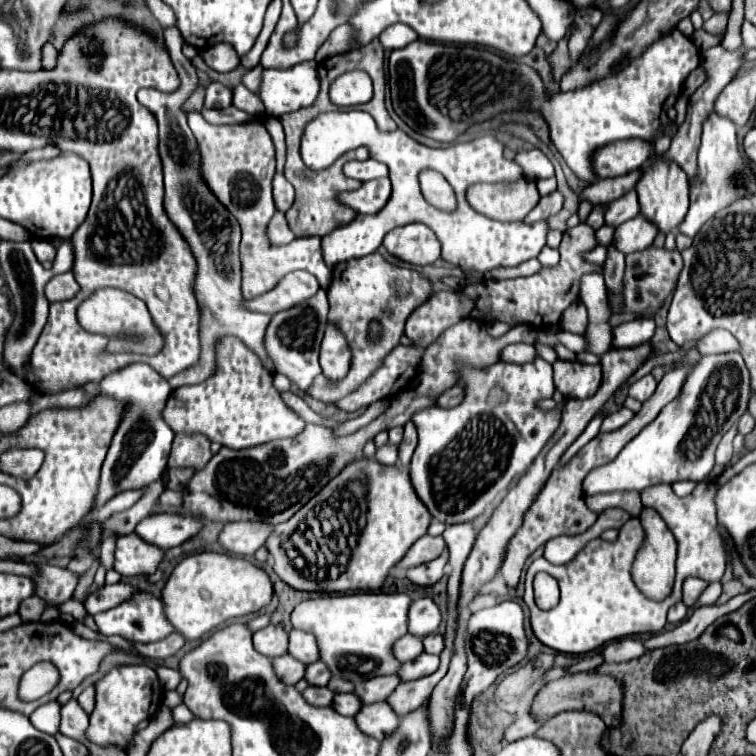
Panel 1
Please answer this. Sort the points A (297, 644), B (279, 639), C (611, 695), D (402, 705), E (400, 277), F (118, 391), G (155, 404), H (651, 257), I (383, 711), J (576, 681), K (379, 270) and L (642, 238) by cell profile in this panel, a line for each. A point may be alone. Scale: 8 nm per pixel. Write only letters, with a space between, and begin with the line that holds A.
A
B
C J
D
E K
F G
H
I
L

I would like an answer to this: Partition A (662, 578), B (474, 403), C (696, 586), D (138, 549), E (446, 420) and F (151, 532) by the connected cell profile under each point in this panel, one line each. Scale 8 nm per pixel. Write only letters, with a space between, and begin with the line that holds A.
A
B E
C
D
F

